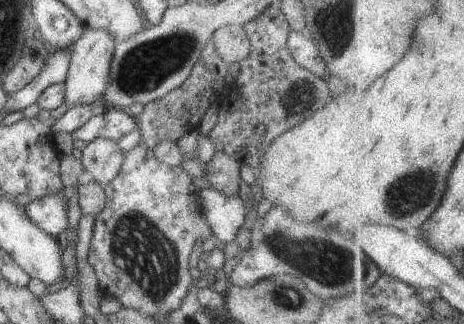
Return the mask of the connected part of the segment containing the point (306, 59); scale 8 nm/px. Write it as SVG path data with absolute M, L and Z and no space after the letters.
M290 30L286 40L287 48L291 56L299 66L306 68L309 72L319 78L331 81L331 75L325 62L319 56L319 48L315 42L303 37L299 32Z

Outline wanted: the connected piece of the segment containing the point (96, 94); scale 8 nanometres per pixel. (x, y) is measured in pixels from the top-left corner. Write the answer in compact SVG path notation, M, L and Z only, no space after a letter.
M86 27L83 34L71 45L71 60L64 80L64 102L67 108L90 105L102 99L109 84L109 64L114 53L115 40L110 32Z

